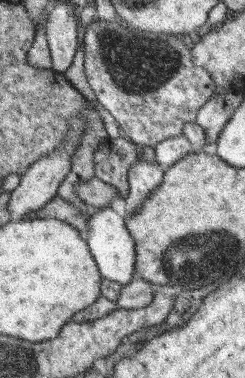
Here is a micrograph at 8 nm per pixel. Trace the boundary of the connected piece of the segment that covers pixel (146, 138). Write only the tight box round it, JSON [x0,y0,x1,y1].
[84,17,216,147]

